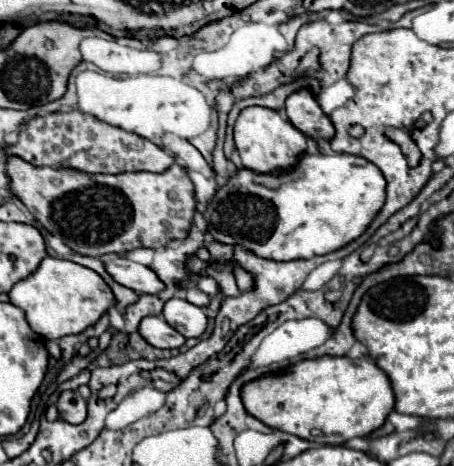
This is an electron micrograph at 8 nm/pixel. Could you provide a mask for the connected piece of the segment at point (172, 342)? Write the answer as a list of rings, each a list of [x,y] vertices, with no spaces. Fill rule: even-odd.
[[[162,316],[144,318],[138,332],[148,344],[156,348],[180,348],[184,344],[184,336],[176,332]]]

